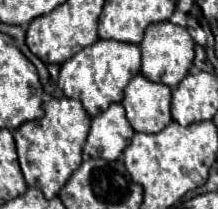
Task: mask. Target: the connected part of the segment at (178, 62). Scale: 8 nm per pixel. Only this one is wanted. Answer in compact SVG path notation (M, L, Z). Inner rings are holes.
M171 21L153 23L145 29L145 37L141 41L141 75L155 81L169 85L171 89L177 87L177 83L189 73L195 57L195 43L185 27L173 25Z

